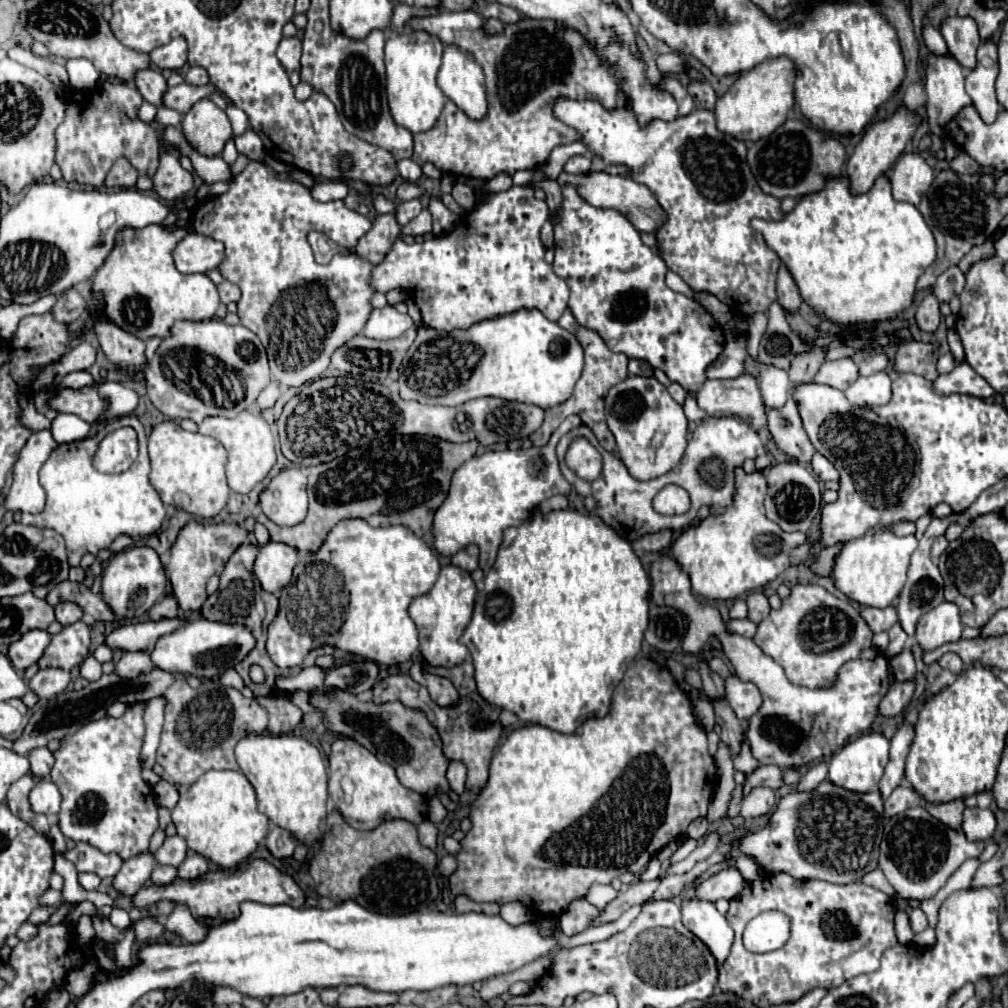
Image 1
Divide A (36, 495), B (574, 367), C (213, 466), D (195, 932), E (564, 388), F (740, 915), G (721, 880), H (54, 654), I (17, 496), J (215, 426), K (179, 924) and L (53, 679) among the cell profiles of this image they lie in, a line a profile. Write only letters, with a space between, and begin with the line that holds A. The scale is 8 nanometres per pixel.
A I
B E
C
D K
F
G
H
J
L

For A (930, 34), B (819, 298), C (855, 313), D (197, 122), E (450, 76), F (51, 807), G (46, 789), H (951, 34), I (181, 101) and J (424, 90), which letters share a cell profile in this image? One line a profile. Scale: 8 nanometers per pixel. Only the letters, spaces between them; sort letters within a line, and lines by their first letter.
A
B C
D
E
F G
H
I
J

